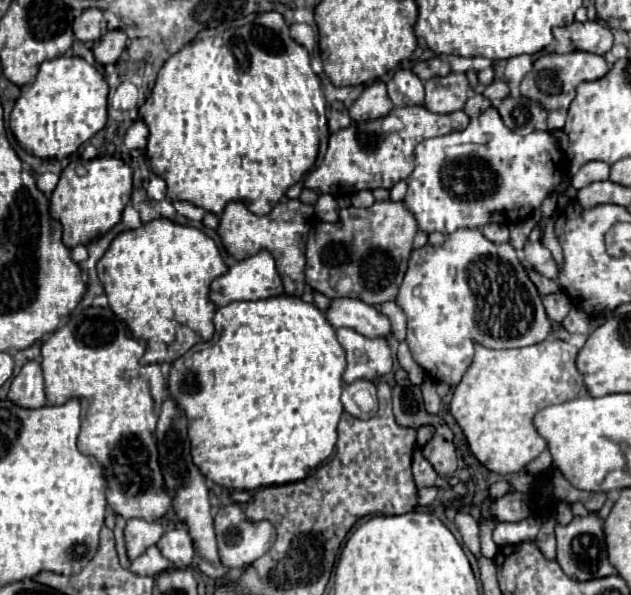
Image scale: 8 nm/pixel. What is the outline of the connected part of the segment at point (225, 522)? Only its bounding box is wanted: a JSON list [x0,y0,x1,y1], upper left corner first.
[214,504,276,568]

